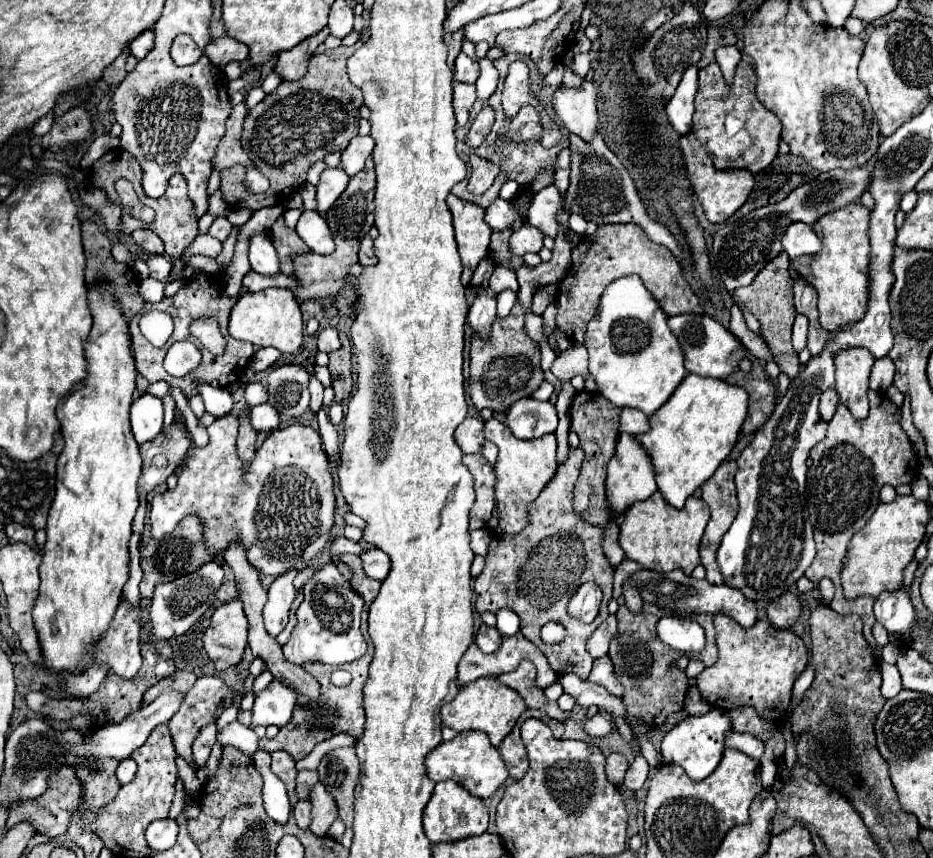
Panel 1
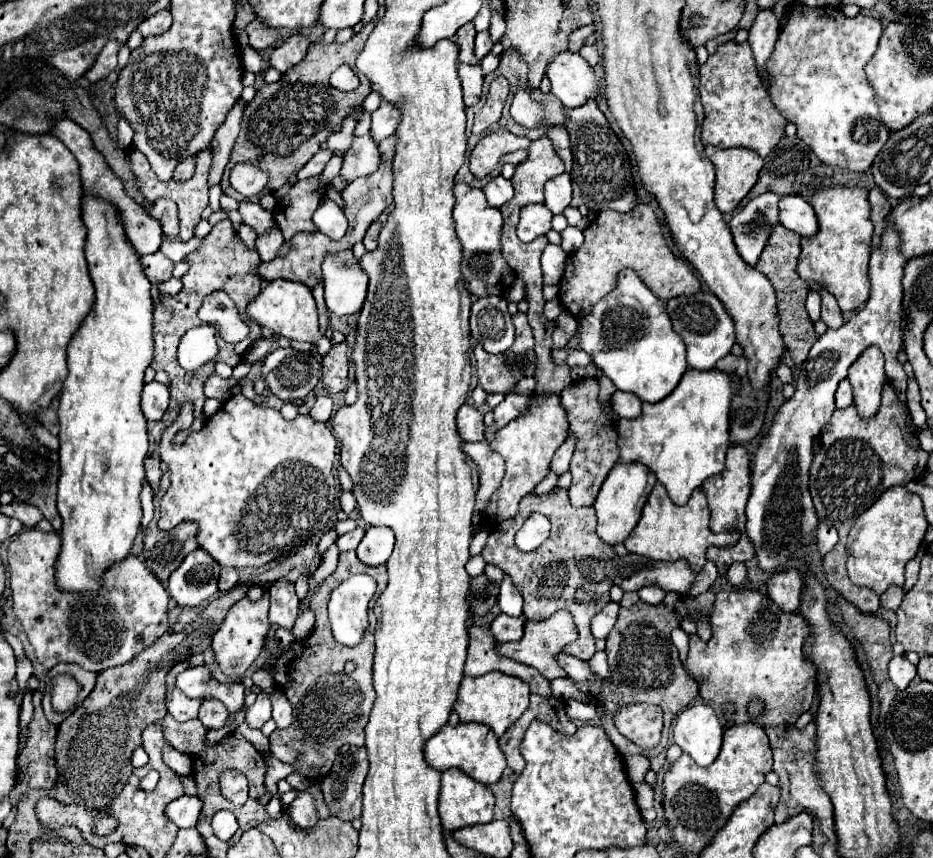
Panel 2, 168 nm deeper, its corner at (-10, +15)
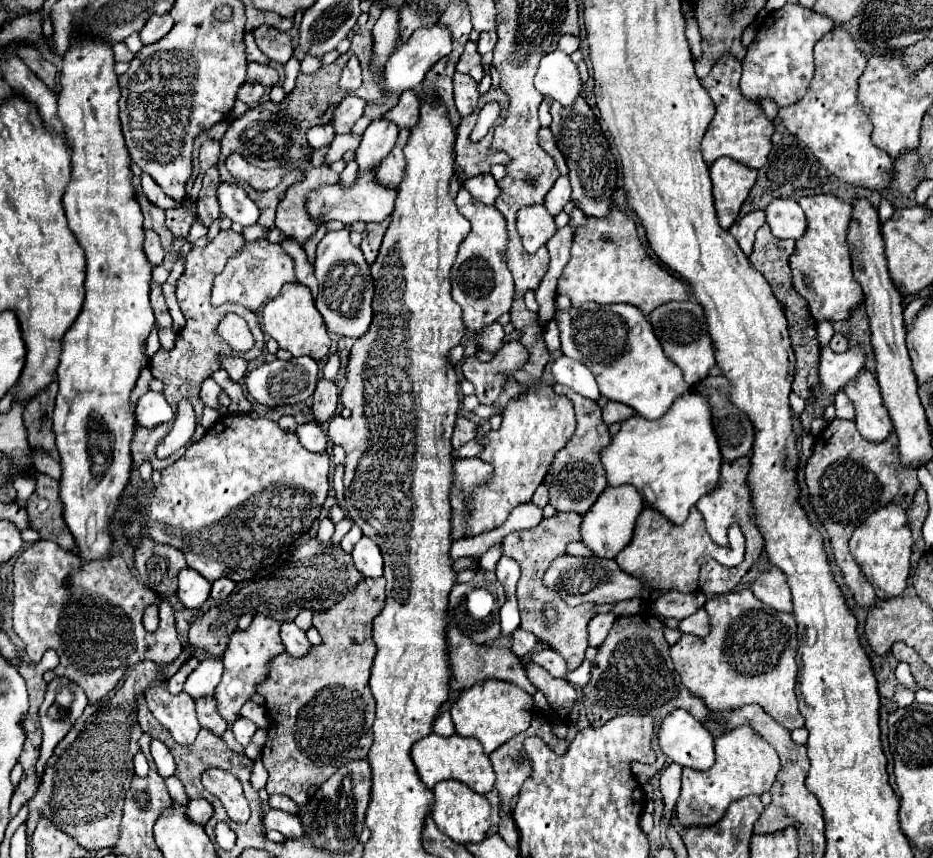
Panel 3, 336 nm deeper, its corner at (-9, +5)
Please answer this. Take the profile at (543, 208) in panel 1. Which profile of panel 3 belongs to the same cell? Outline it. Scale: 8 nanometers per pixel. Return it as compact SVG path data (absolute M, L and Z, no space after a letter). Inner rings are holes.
M560 176L560 178L556 180L554 188L552 188L552 190L548 192L548 196L546 196L546 202L544 202L546 210L548 210L552 216L556 216L558 212L562 212L564 204L566 204L568 200L571 200L571 192L572 187L568 176Z

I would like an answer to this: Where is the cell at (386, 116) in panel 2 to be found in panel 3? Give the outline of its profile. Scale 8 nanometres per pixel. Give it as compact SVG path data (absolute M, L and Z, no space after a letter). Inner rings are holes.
M416 90L402 92L398 106L394 106L384 118L398 124L400 128L406 128L406 126L414 128L420 118L420 96L416 94Z

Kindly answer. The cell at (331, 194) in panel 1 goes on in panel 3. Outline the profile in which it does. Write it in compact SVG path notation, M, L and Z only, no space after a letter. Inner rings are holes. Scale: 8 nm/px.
M378 120L370 124L356 150L356 160L360 164L360 170L366 170L368 166L370 168L380 166L380 162L386 158L386 154L394 146L396 138L398 138L398 126L394 122Z

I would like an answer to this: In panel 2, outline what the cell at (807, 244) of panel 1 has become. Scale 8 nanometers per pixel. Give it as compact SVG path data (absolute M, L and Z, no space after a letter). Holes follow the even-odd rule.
M783 196L779 202L779 220L781 224L799 234L799 236L815 236L819 232L817 214L813 206L807 204L801 196Z

